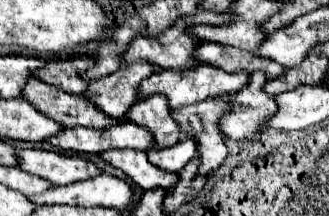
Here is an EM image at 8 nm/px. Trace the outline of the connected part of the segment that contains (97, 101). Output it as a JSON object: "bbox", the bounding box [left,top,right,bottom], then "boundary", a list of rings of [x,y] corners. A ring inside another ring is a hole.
{"bbox":[85,63,155,121],"boundary":[[[149,63],[123,65],[103,79],[89,81],[85,99],[93,103],[103,115],[119,121],[123,111],[127,111],[127,107],[139,99],[139,95],[135,95],[135,87],[153,71],[155,69]]]}

